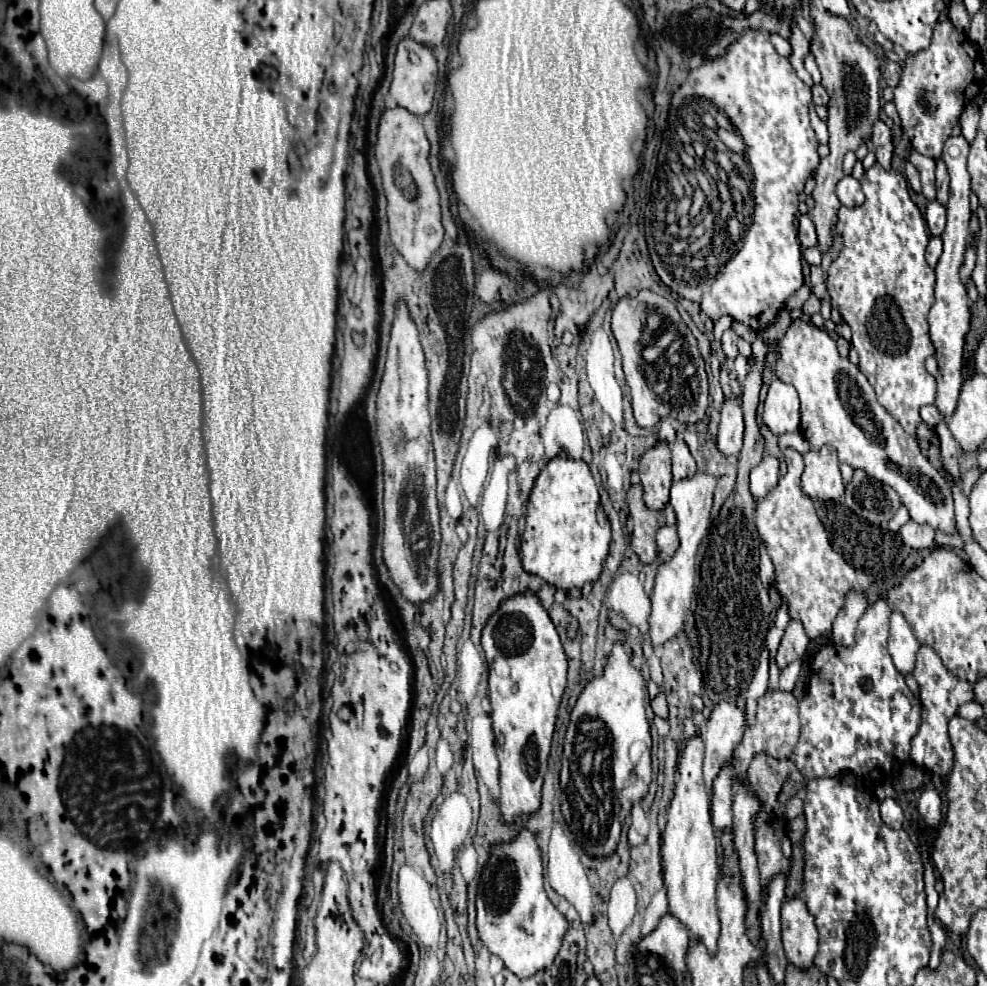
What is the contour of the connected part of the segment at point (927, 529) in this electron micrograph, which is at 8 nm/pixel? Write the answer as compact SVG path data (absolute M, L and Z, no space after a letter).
M909 520L903 528L901 528L901 538L907 546L921 550L921 548L929 548L935 544L935 530L927 524L917 524L913 520Z

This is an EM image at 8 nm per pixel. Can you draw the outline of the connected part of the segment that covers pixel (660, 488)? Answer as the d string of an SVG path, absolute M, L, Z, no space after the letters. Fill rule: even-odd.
M665 442L655 444L639 456L637 474L641 476L643 498L651 510L663 510L669 504L671 488L671 450Z

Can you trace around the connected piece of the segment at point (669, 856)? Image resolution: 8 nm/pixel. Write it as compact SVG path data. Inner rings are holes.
M691 738L679 760L679 778L675 798L667 810L667 826L663 832L661 858L665 868L665 888L669 896L669 914L673 914L691 936L701 942L713 956L717 952L719 918L717 918L717 878L719 856L709 816L709 796L703 784L703 740Z

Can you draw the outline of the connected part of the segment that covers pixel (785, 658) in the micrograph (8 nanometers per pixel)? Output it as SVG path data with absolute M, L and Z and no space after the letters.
M795 618L789 620L783 640L781 640L781 646L779 646L779 652L777 652L779 668L783 668L787 662L791 662L795 658L801 658L807 650L807 644L809 644L809 636L805 634L803 624Z

